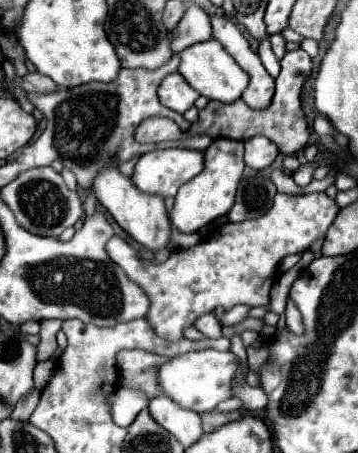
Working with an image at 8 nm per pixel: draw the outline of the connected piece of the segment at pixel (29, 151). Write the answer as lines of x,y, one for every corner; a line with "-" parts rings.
173,55
171,61
161,65
155,71
147,69
121,69
115,81
109,83
85,83
75,89
59,89
55,93
45,95
33,95
29,93
29,101
45,115
47,127
43,135
27,145
23,153
17,157
17,161
23,161
25,167
33,167
33,163
39,167
39,155
55,155
63,161
65,167
69,167
77,183
83,187
89,187
103,167
105,161
109,161
109,153
115,153
115,159
127,161
133,155
153,151
157,145
141,145
135,141
133,133
137,125
149,117
167,117
173,119
181,131
189,131
191,123
177,111
167,109
161,105
157,97
157,87
169,73
175,73
179,67
179,55

